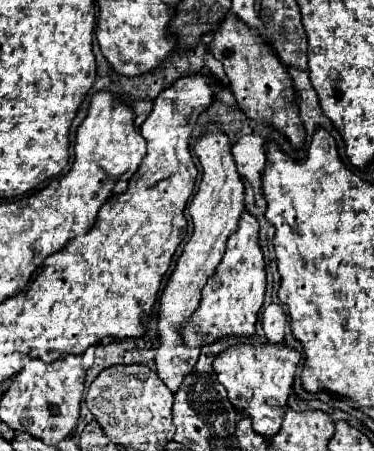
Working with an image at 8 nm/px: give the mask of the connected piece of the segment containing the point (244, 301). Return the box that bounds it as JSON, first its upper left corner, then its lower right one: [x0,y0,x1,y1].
[185,212,265,346]

